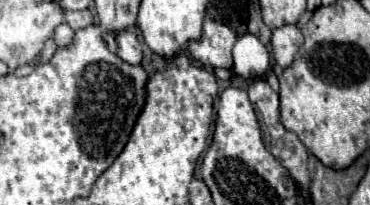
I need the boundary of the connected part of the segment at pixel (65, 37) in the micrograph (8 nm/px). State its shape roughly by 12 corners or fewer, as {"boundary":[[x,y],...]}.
{"boundary":[[66,23],[54,29],[54,41],[60,47],[68,45],[74,37]]}

